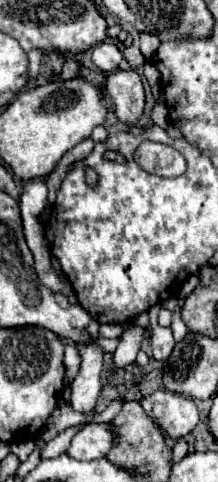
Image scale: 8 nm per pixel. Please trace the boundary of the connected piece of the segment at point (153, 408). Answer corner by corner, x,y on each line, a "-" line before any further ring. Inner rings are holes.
156,391
150,397
144,397
140,405
148,415
152,415
154,423
174,439
188,435
198,423
196,403
180,393

